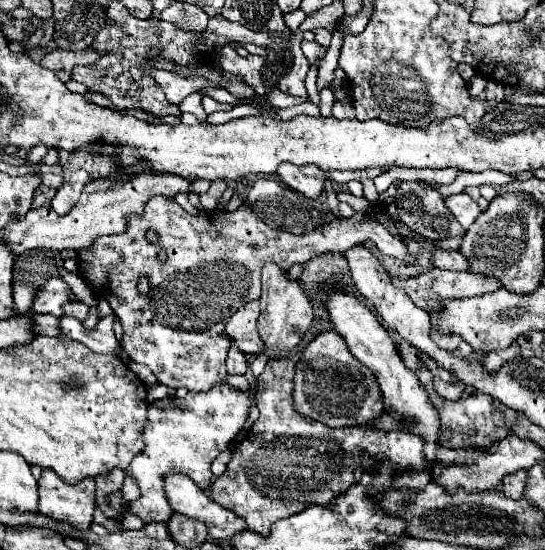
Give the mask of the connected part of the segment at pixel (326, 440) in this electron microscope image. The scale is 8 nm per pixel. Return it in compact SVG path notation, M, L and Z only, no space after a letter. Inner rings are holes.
M293 351L285 357L279 359L269 359L265 365L265 371L257 377L257 407L259 407L259 419L253 423L249 431L259 431L249 433L243 441L237 443L233 457L227 465L227 471L217 477L211 485L211 497L235 511L239 517L247 521L247 527L255 533L269 533L269 527L283 519L291 517L295 513L305 511L311 505L327 505L329 499L341 495L347 491L349 485L361 479L361 475L371 469L373 465L389 465L389 469L405 469L405 465L413 469L429 467L425 461L421 449L423 441L419 437L413 437L411 433L405 431L383 431L377 427L339 427L331 429L327 425L321 425L319 421L313 421L309 417L301 417L295 407L293 407L293 377L295 377L295 365L301 359L301 351ZM381 451L393 451L393 463L389 459L379 459L383 457Z

